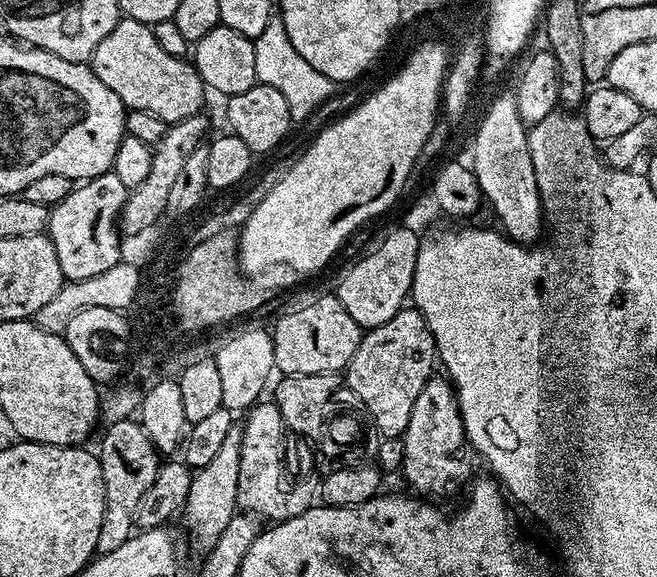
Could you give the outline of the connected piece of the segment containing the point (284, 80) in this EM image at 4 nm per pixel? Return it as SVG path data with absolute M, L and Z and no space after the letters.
M279 18L271 20L254 42L254 70L259 83L274 86L274 90L279 90L286 98L293 121L306 119L315 108L322 107L332 96L334 81L326 78L326 74L314 70L314 66L310 66L310 62L306 62L306 58L294 50L284 29L284 21Z

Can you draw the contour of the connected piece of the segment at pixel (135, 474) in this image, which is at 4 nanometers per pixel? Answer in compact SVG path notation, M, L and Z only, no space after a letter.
M135 419L116 422L105 427L103 432L98 455L102 466L106 502L102 530L98 530L96 551L105 556L110 554L110 550L118 550L118 546L122 546L122 542L126 542L134 534L138 502L142 502L142 494L146 494L146 490L150 490L150 485L154 483L154 474L158 474L162 456L150 442L146 430Z

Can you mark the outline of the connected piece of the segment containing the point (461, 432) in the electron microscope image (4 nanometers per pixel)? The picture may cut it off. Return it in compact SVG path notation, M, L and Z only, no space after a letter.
M434 374L422 386L422 394L410 410L410 422L402 437L404 442L404 466L402 477L417 497L432 502L444 502L459 497L460 487L464 485L466 463L460 457L464 440L473 439L474 433L466 423L466 417L458 406L456 389L451 380L443 375Z

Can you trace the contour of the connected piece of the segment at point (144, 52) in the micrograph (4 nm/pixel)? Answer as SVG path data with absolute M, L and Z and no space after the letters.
M120 19L114 30L98 42L90 67L122 98L125 109L150 110L150 114L158 114L169 125L195 116L203 109L200 107L204 104L206 85L197 74L195 63L162 50L153 29L137 20Z

